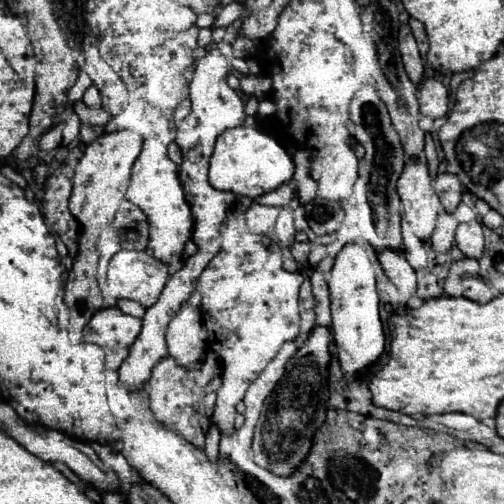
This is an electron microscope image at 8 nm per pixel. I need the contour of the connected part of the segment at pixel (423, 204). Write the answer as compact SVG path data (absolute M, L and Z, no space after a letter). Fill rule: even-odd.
M410 160L398 176L398 196L402 212L420 240L428 240L434 232L436 218L444 210L432 188L432 178L426 160Z

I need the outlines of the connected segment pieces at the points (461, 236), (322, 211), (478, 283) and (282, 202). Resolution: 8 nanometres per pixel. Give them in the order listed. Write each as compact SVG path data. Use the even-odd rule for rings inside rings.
M472 220L472 222L464 222L464 224L458 224L458 230L456 230L456 242L454 242L460 252L464 256L472 256L472 258L478 258L482 254L482 248L484 248L484 238L482 238L482 224L478 220Z
M316 196L314 200L304 202L302 208L304 208L304 218L306 218L308 226L316 236L322 236L322 234L338 230L340 222L344 218L342 206L338 202L324 200L320 196Z
M466 278L464 280L464 296L476 304L486 304L488 300L492 300L492 294L490 294L490 288L488 284L482 280L482 278Z
M286 182L286 184L280 184L278 188L274 188L272 192L264 192L260 196L256 196L254 202L268 204L268 206L288 206L288 202L292 198L292 190L294 190L294 184Z

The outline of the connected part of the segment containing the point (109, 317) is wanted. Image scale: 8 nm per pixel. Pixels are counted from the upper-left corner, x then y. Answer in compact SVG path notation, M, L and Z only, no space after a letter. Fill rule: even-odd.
M112 306L112 308L98 310L92 316L88 324L88 334L84 330L84 338L88 342L100 344L102 348L108 348L104 350L108 368L120 368L140 328L142 328L140 318L122 314L116 306Z

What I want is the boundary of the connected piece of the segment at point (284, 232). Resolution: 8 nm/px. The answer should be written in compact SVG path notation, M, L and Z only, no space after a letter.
M280 208L280 214L278 214L276 226L274 226L274 234L276 234L278 242L284 246L290 246L294 242L296 226L294 226L294 218L292 218L290 208Z

